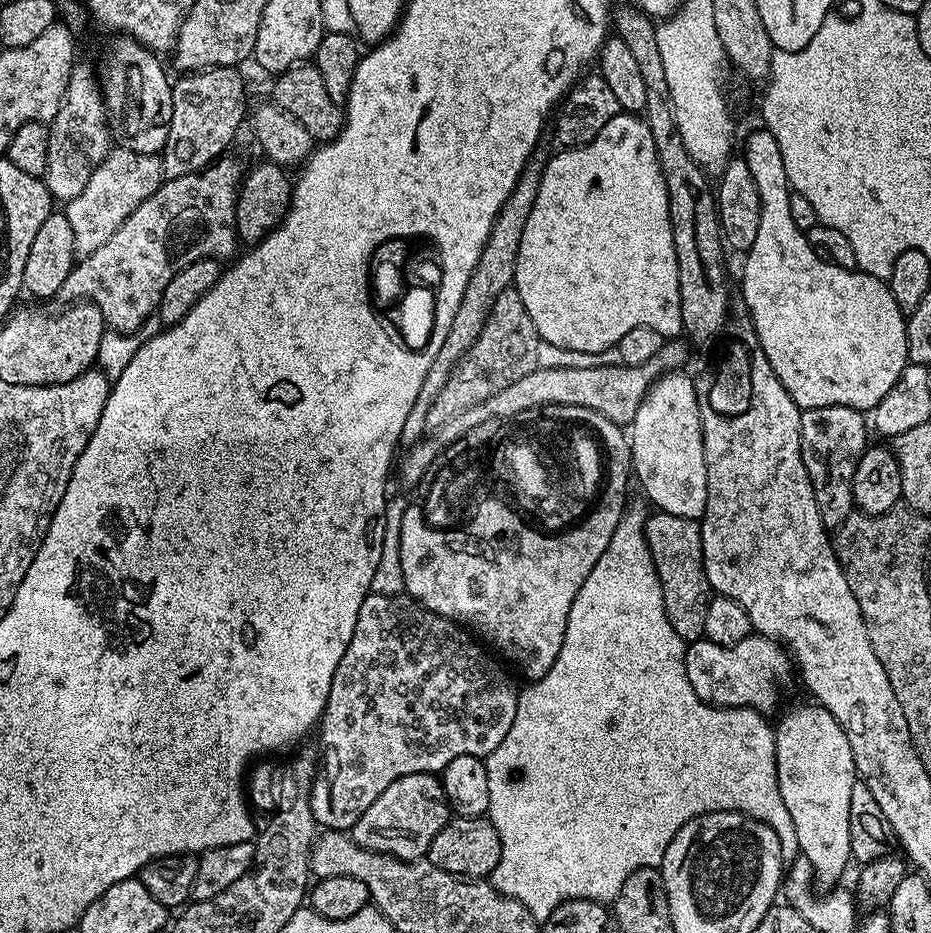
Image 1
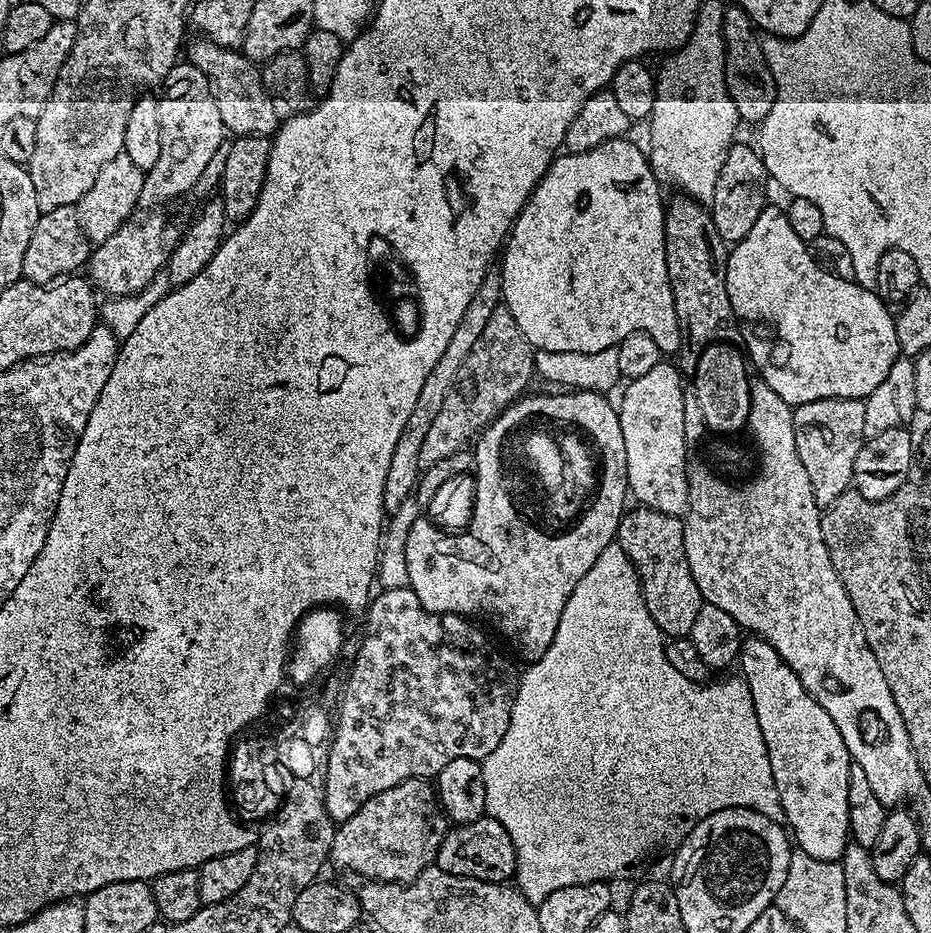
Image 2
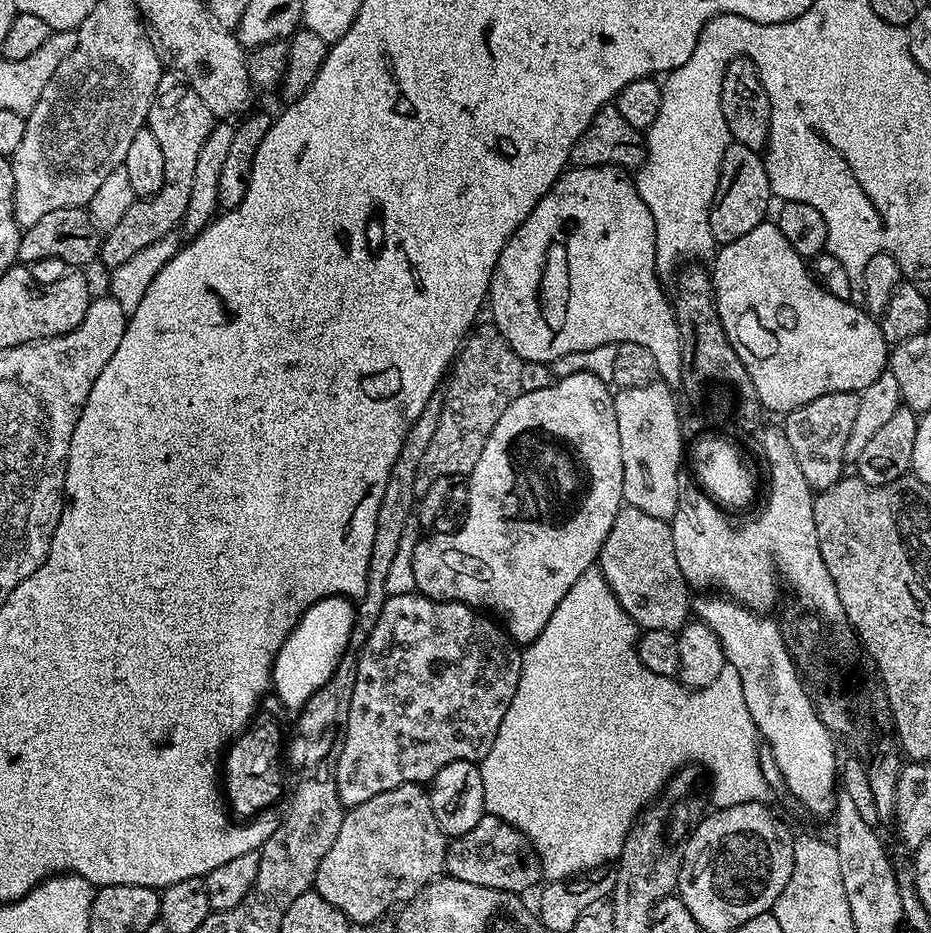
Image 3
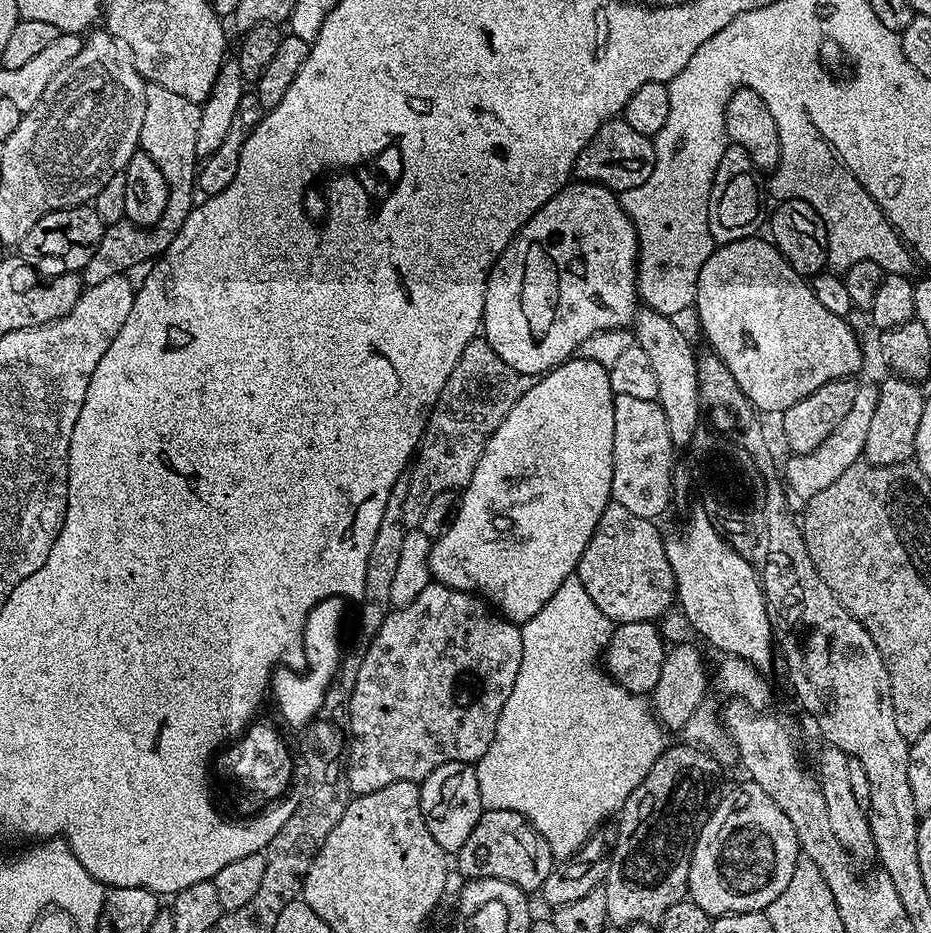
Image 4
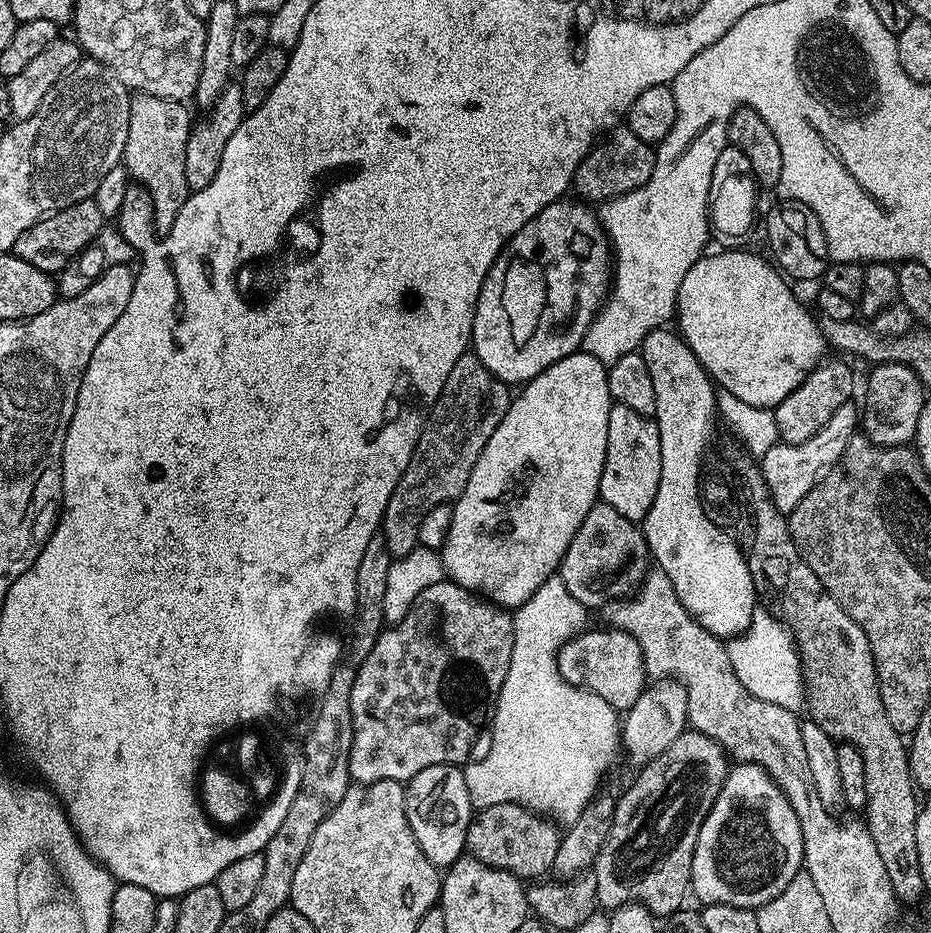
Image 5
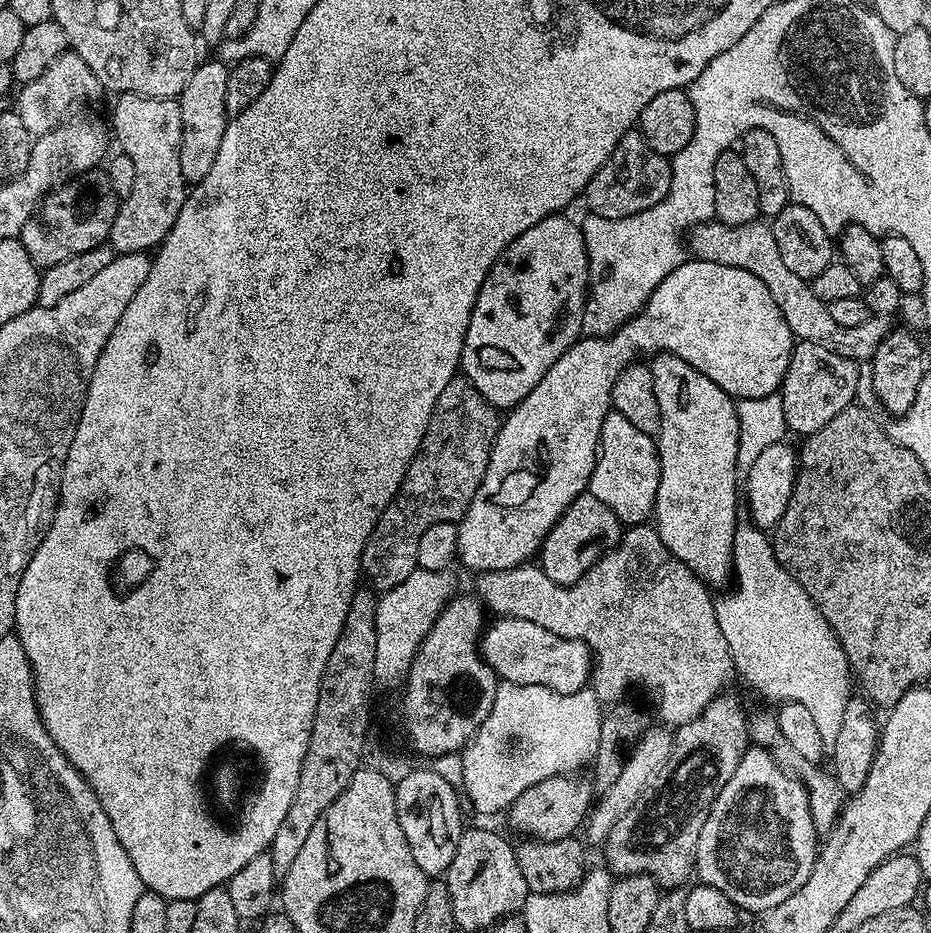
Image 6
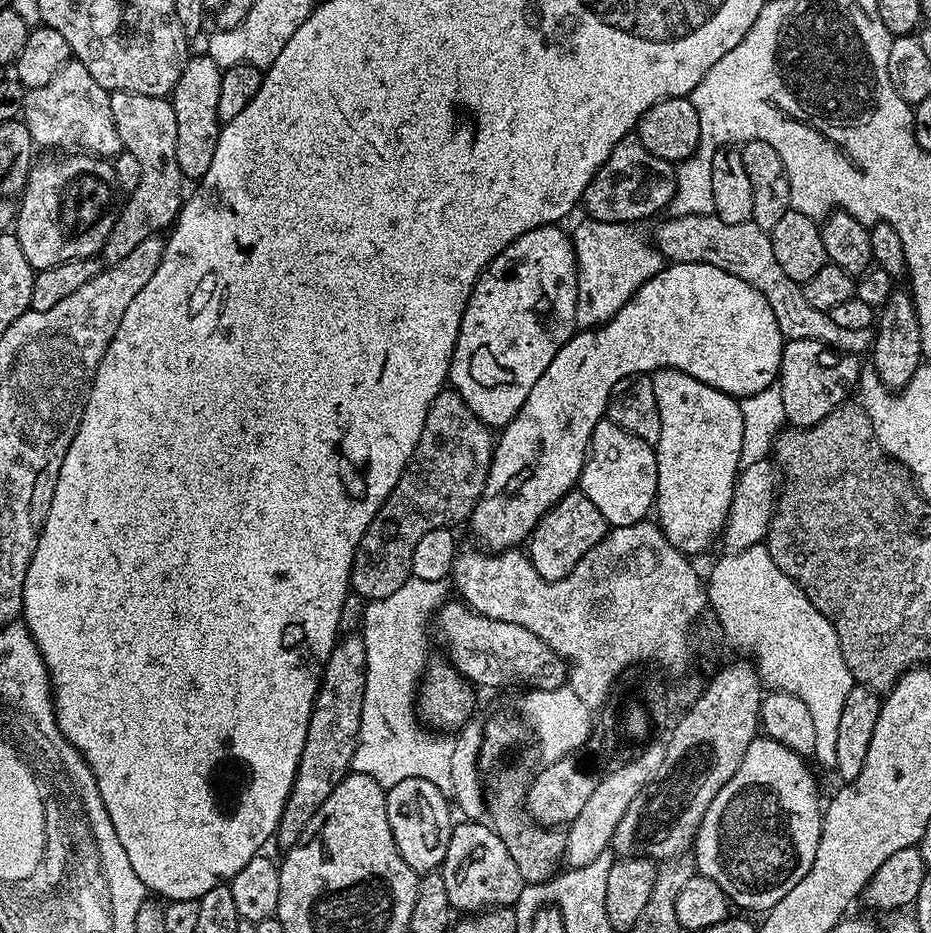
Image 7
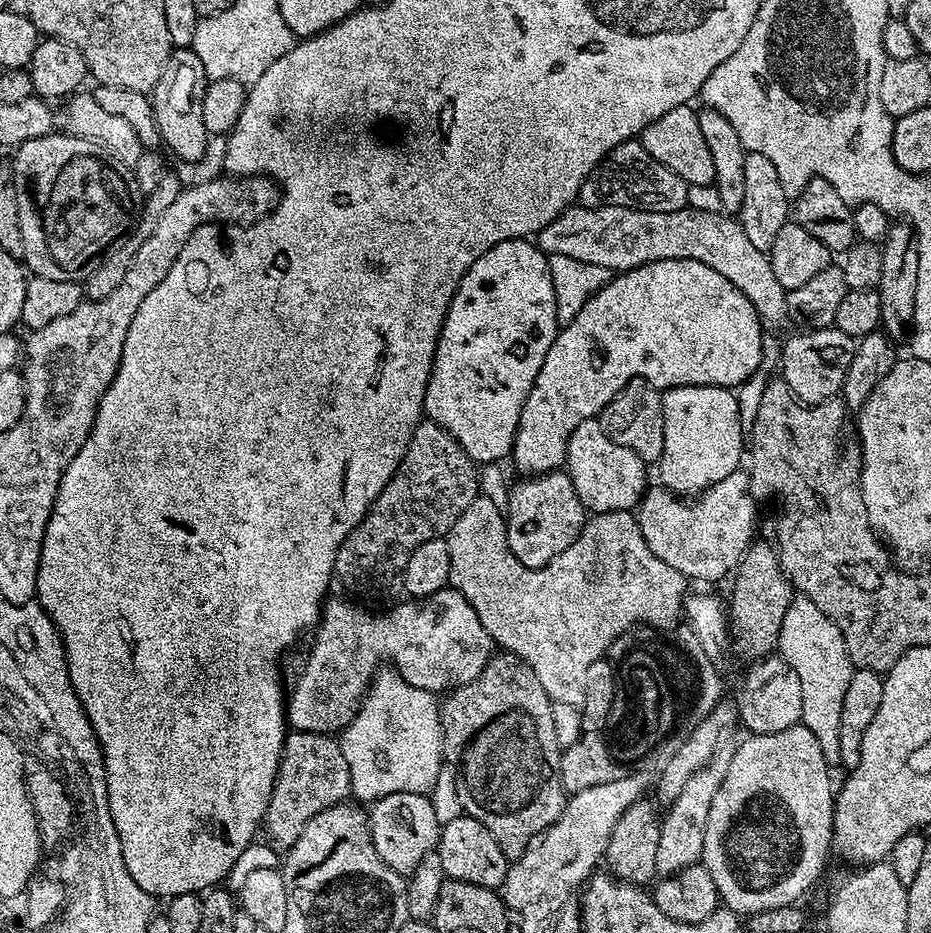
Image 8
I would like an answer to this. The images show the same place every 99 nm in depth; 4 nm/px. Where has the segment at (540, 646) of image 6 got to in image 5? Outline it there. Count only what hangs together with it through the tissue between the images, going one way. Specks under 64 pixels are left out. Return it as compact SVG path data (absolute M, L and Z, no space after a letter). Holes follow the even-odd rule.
M605 629L585 630L562 642L557 652L557 668L568 684L598 694L617 712L627 712L636 704L645 687L644 654L628 632Z

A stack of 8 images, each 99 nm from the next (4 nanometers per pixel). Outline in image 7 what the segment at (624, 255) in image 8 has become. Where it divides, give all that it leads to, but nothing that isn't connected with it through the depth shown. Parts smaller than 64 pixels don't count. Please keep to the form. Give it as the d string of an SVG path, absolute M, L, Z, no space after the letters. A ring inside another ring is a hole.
M676 214L671 218L673 220L664 220L656 228L656 248L665 261L709 264L734 274L734 278L742 278L742 282L754 286L754 290L758 290L766 302L770 302L770 310L774 310L780 335L788 340L820 340L845 354L869 351L874 339L873 329L842 330L842 326L834 326L829 313L808 307L801 285L782 274L782 266L778 266L778 258L774 258L771 235L763 232L757 224L722 222L722 218L714 214Z

